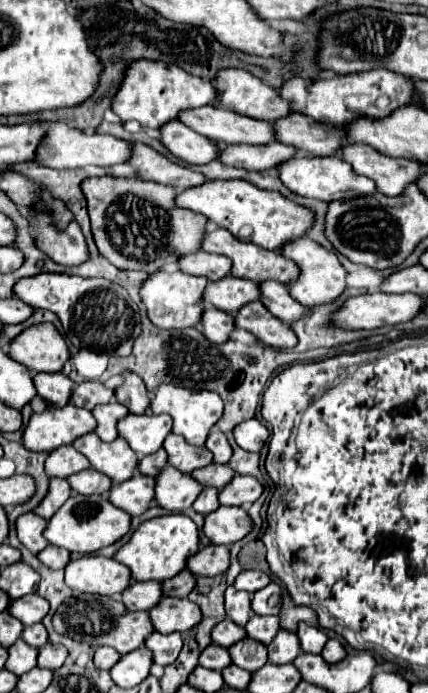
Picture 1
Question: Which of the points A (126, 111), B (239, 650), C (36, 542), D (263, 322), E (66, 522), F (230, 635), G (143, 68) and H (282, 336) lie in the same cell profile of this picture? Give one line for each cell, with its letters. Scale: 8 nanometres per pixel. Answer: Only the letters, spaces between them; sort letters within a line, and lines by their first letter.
A G
B
C
D H
E
F

